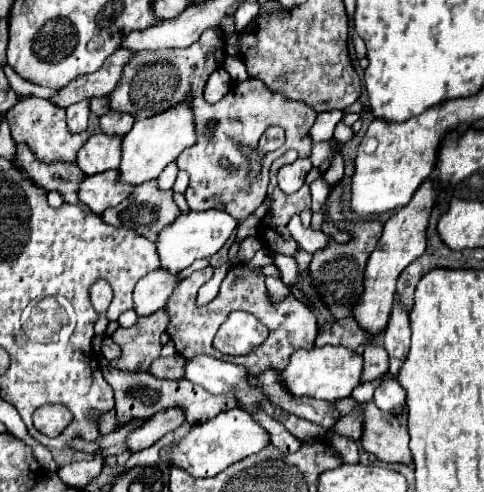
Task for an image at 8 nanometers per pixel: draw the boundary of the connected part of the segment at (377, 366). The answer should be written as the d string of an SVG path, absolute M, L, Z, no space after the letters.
M365 345L365 365L363 365L363 381L377 379L379 375L387 373L389 369L389 355L385 347L379 345Z

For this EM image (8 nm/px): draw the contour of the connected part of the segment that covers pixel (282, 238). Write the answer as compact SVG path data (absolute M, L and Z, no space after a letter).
M288 150L272 163L269 195L273 199L273 203L271 203L269 213L263 217L263 223L261 223L263 229L259 231L259 237L269 245L269 249L275 251L275 253L283 253L283 255L293 255L295 249L297 249L295 239L285 229L289 217L295 215L295 213L301 213L305 207L311 205L311 189L309 189L309 185L303 185L293 195L281 193L279 187L277 187L278 170L283 165L293 163L297 158L298 153L295 150Z

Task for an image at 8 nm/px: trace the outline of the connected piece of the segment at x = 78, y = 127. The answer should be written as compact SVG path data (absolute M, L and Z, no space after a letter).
M83 99L71 107L67 107L67 127L69 131L85 131L89 117L89 99Z

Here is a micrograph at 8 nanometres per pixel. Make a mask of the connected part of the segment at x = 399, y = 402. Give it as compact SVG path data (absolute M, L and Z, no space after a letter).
M387 379L387 381L383 381L381 387L375 389L373 401L381 411L401 417L401 409L407 403L407 393L403 391L403 387L399 387L399 383L395 383L393 379Z

